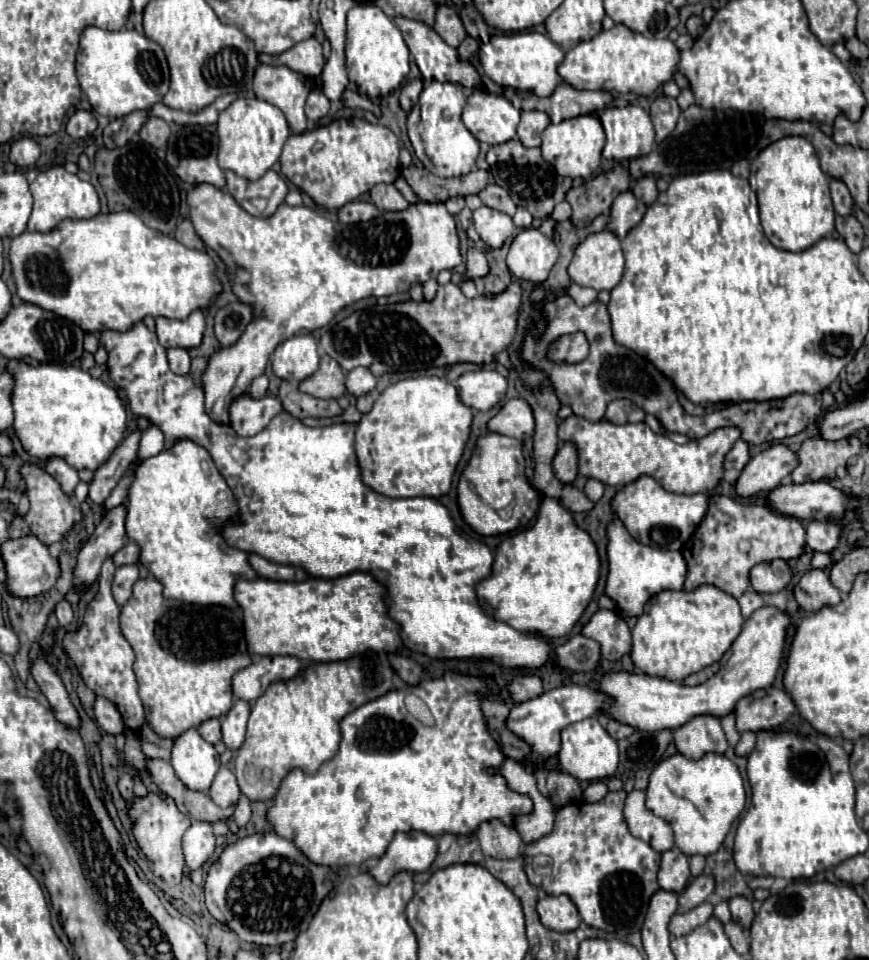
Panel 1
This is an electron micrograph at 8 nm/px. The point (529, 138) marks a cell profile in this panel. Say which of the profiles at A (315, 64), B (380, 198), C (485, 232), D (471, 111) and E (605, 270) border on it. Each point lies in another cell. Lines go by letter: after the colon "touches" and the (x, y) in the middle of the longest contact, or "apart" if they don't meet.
A: apart
B: apart
C: apart
D: touches (518, 123)
E: apart

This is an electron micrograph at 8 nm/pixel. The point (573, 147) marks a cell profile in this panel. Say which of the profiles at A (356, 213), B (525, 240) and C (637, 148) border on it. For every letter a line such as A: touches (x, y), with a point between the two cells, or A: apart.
A: apart
B: apart
C: touches (601, 125)

